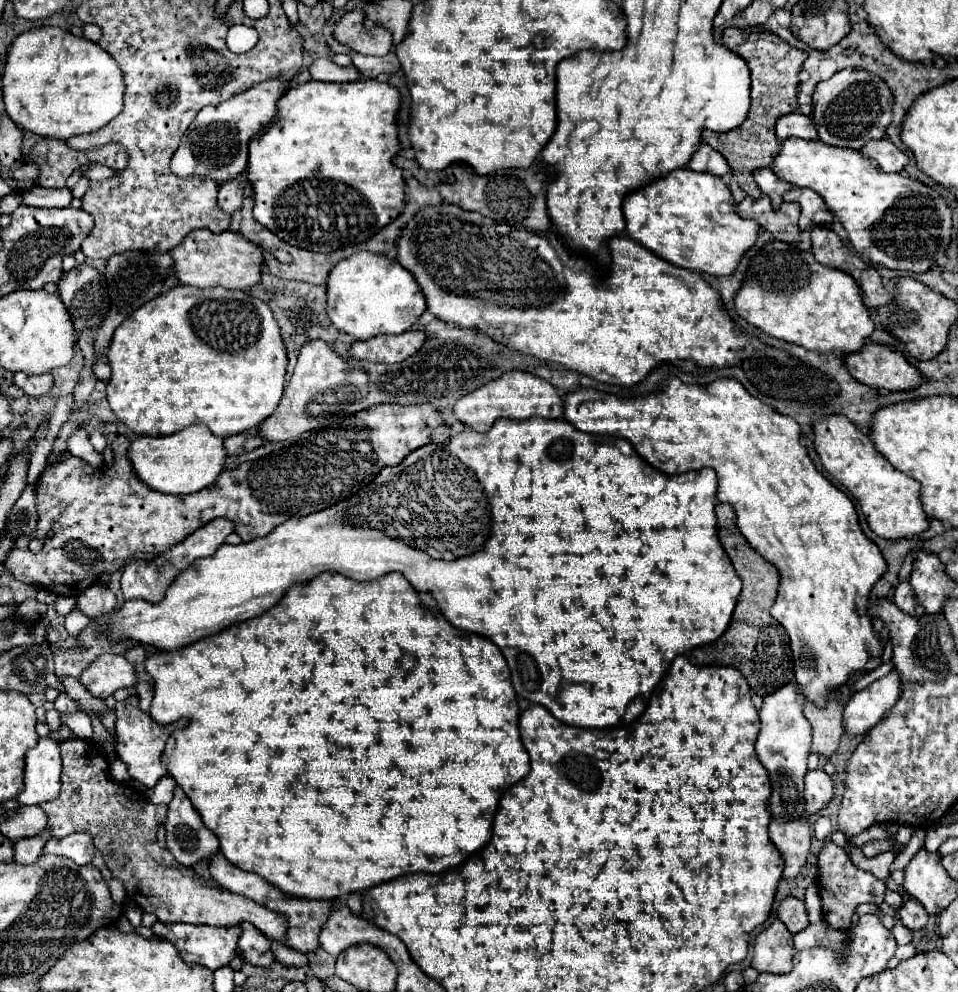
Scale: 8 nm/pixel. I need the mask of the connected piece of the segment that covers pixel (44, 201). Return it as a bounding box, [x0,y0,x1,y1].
[22,187,72,207]

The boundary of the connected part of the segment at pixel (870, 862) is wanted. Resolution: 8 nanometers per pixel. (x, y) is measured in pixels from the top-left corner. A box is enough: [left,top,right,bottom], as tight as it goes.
[848,847,894,880]

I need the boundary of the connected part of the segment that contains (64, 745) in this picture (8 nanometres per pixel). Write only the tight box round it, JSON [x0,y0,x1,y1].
[40,739,286,945]

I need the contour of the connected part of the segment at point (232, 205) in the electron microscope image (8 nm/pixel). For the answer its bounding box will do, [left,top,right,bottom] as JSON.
[218,173,248,213]

